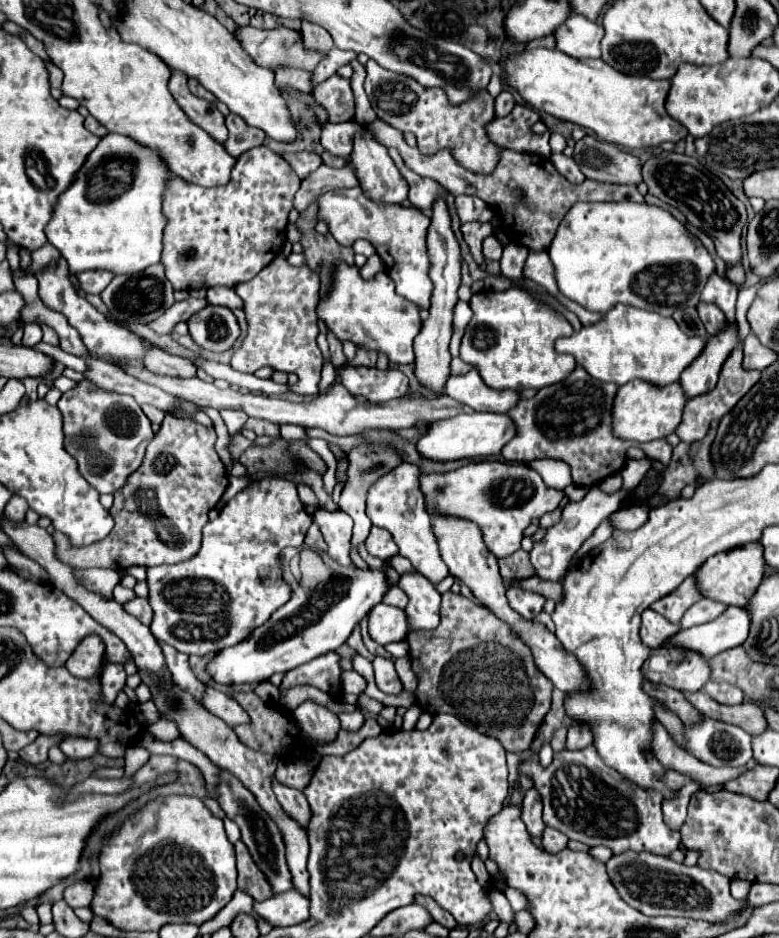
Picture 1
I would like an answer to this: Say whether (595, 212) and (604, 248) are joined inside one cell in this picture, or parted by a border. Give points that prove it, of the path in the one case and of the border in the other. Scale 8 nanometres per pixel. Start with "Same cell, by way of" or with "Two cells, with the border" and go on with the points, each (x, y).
Same cell, by way of (604, 245)

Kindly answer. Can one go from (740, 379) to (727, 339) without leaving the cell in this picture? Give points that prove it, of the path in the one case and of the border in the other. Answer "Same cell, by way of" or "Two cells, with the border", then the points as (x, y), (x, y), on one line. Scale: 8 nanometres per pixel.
Two cells, with the border (688, 400), (698, 397), (703, 393), (709, 393), (709, 391), (712, 391), (717, 386), (722, 366), (738, 344)

